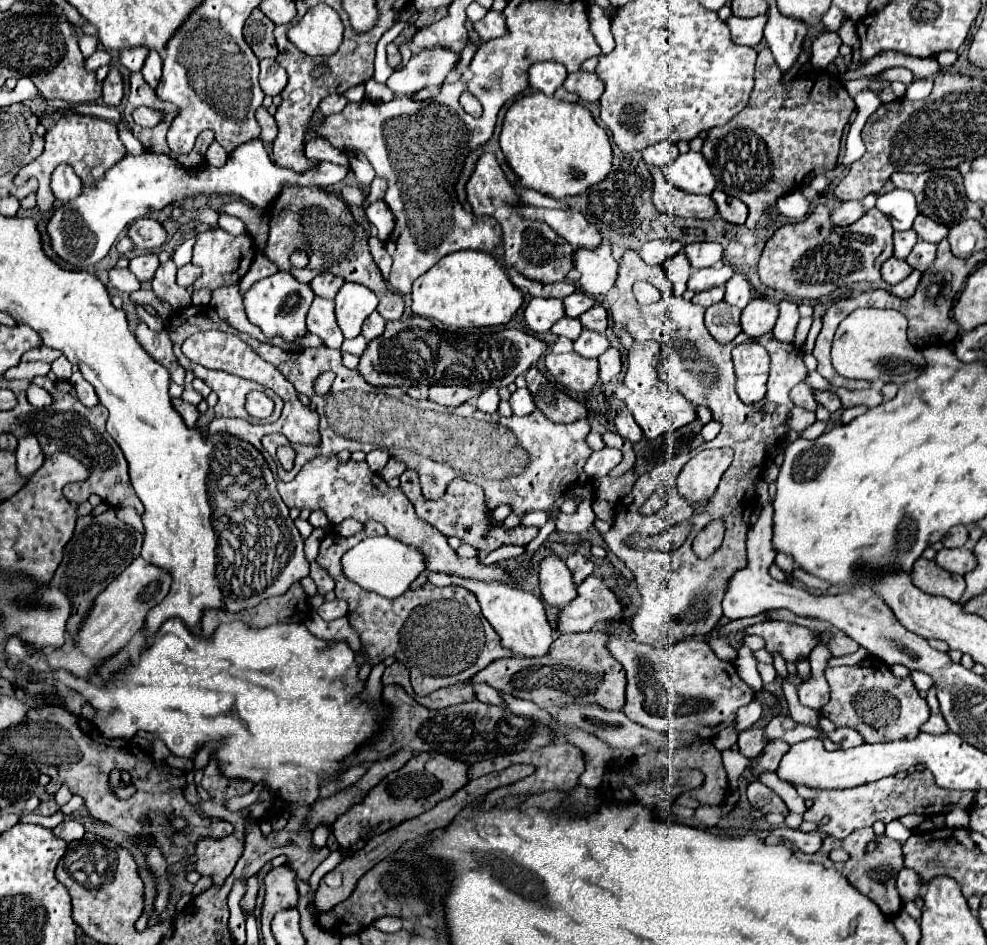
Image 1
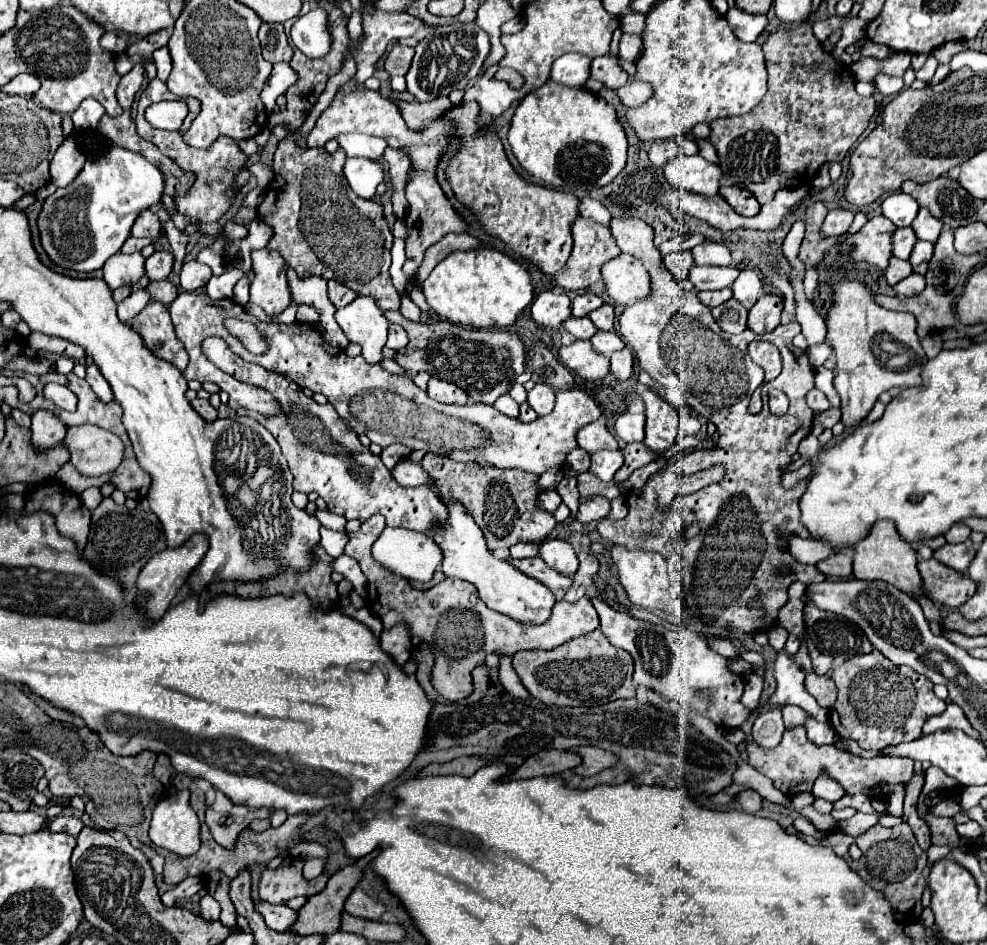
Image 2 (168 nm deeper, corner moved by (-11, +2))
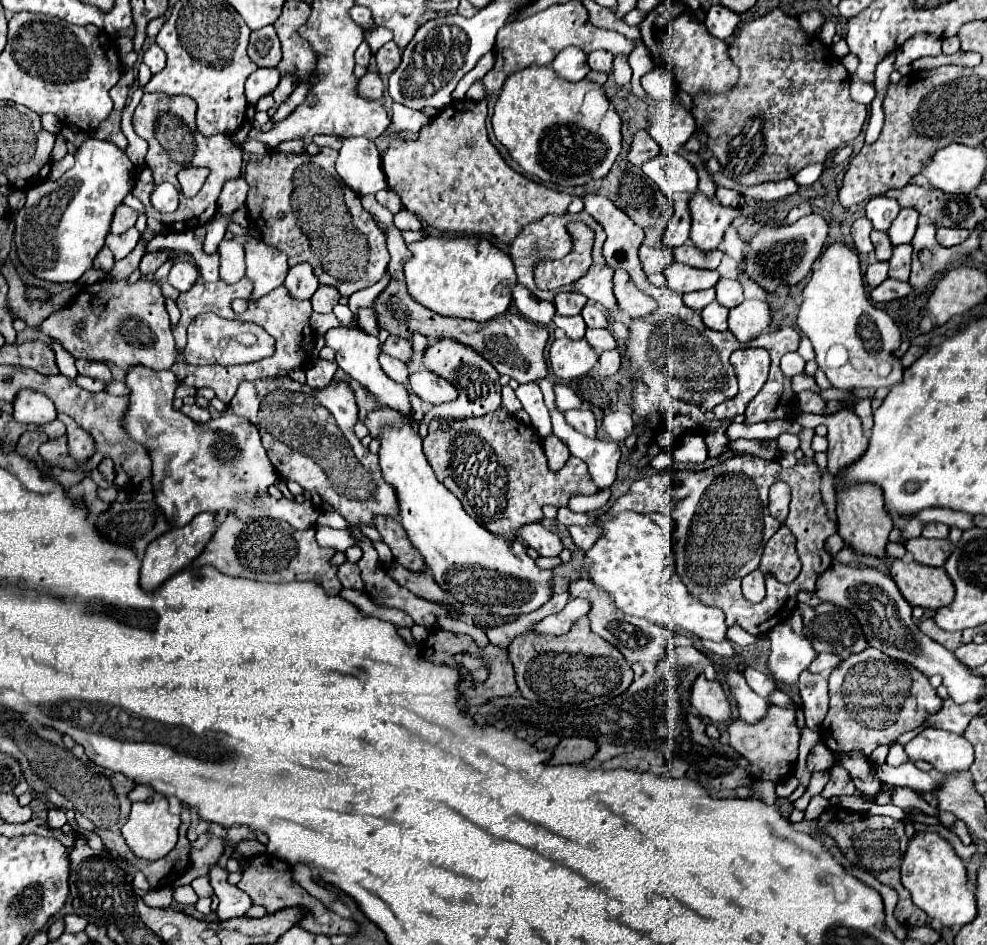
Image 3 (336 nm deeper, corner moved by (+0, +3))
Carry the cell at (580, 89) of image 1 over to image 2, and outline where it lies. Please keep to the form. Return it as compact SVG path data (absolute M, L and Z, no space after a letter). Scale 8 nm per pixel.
M596 57L592 61L592 69L590 69L590 77L598 79L604 83L604 87L608 89L620 89L622 85L626 85L628 75L622 69L622 65L618 63L618 57Z

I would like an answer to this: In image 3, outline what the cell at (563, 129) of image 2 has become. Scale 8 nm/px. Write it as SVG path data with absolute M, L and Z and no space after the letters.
M529 66L505 80L491 124L497 140L527 174L547 184L581 186L611 170L621 152L621 120L615 112L609 112L599 118L597 128L589 130L581 114L583 96L589 88L591 84L585 80L559 80L549 66Z

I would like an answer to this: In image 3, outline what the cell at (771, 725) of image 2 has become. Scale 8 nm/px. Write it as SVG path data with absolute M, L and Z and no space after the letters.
M727 670L727 684L733 696L739 700L739 718L747 724L757 724L769 708L769 702L757 696L745 682L743 674L737 670Z

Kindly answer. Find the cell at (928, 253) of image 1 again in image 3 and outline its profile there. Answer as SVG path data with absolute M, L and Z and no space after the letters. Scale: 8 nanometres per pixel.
M901 244L893 250L893 256L889 260L891 268L889 268L889 276L895 280L909 280L909 272L911 272L911 252L913 246L911 244Z

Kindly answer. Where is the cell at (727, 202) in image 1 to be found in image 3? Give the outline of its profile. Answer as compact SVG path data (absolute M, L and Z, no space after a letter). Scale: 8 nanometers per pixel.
M717 188L717 190L715 190L715 198L719 200L719 204L723 204L723 206L731 206L731 208L741 208L741 206L745 204L743 194L737 192L737 190Z

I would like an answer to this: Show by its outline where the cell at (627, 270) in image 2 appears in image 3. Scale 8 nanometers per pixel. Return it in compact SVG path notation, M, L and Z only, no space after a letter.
M619 268L615 270L613 284L615 284L613 294L615 294L615 298L617 298L617 306L619 306L625 314L629 314L631 318L647 316L647 314L651 314L651 312L657 308L655 300L653 300L651 296L643 294L643 292L633 284L633 280L629 278L629 274L627 274L625 270L619 270Z

